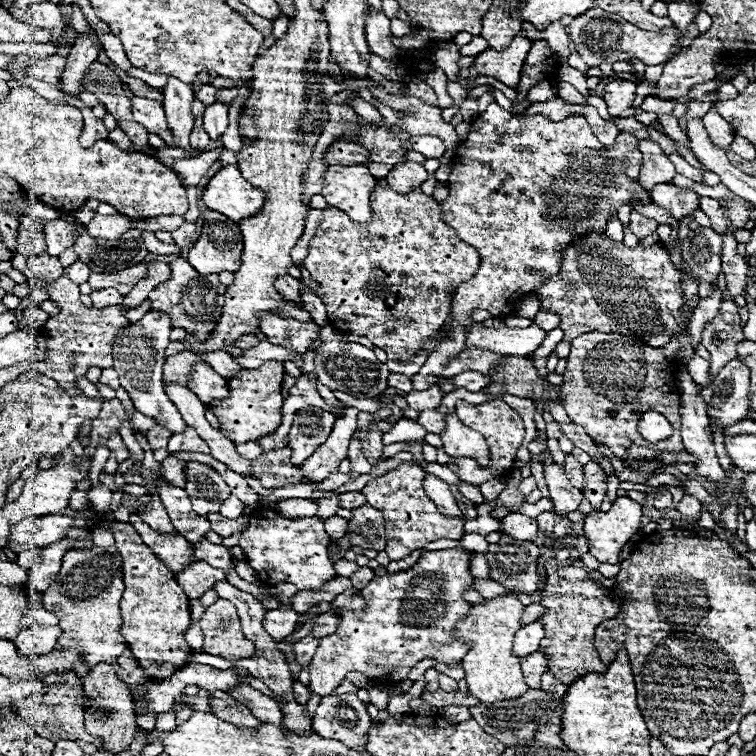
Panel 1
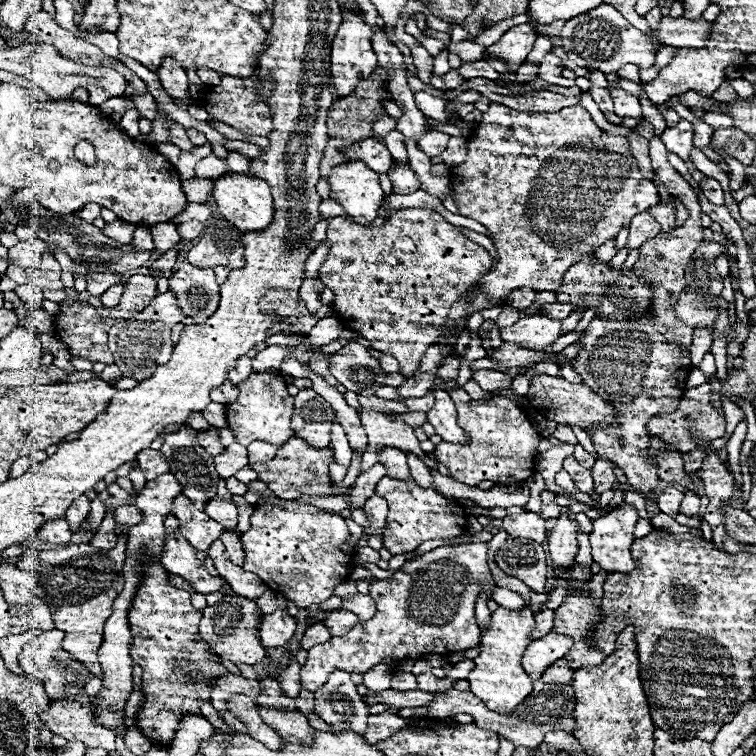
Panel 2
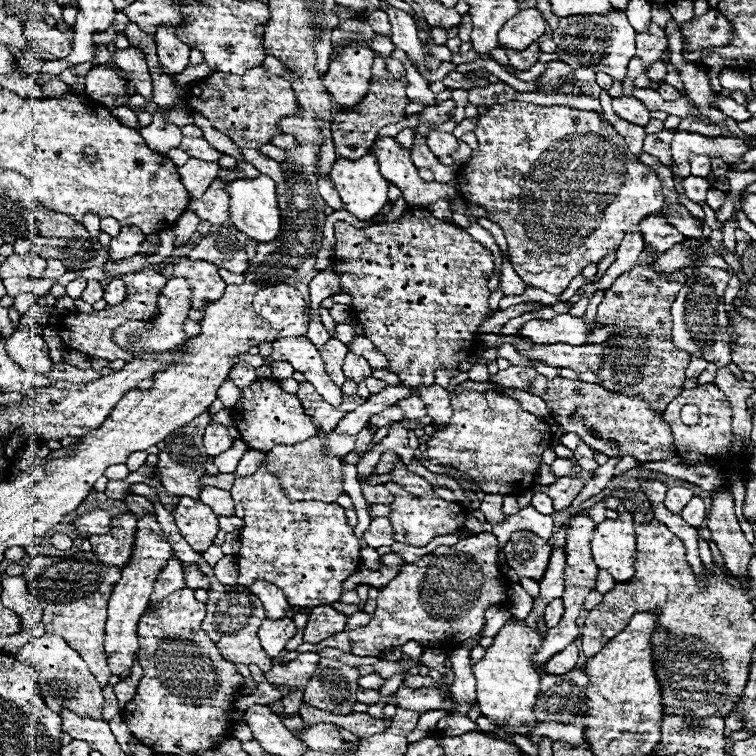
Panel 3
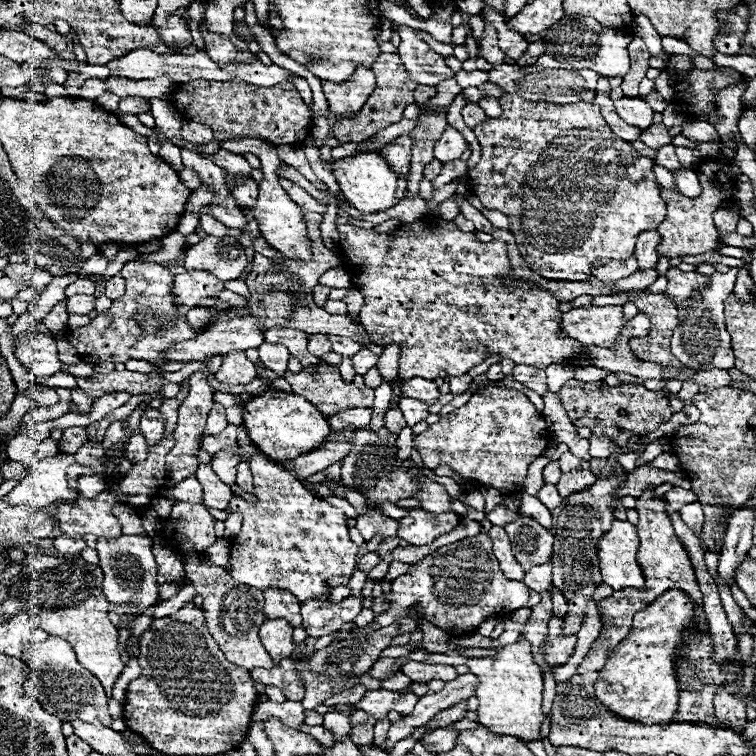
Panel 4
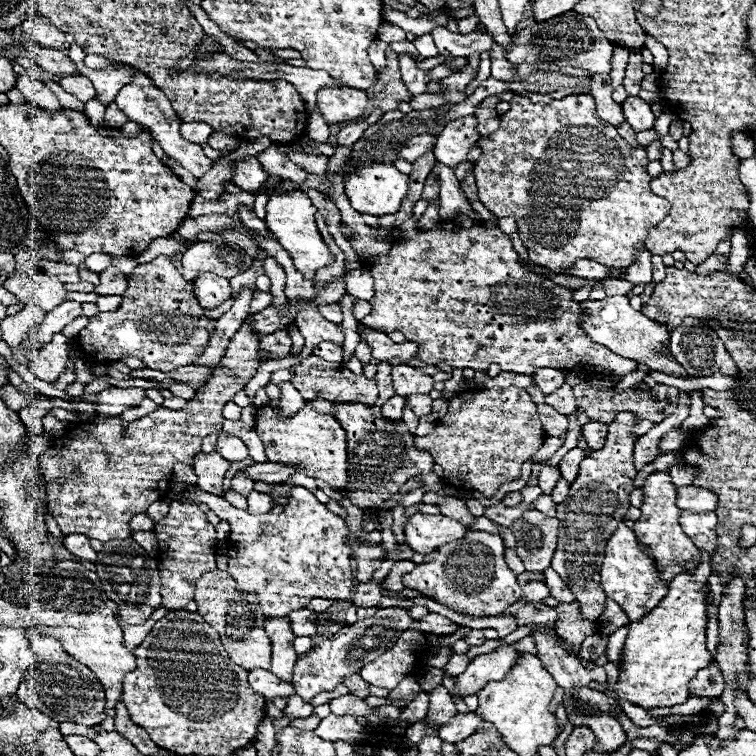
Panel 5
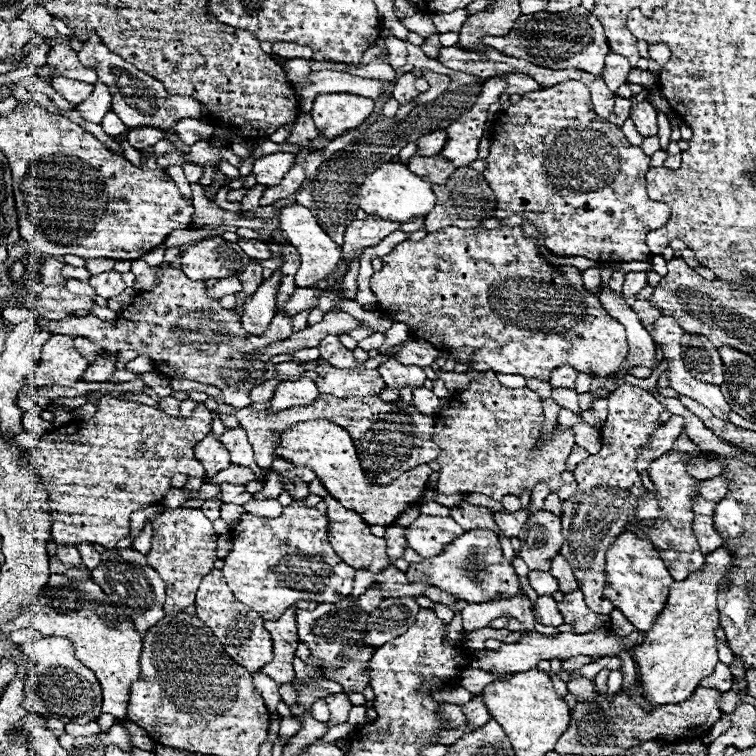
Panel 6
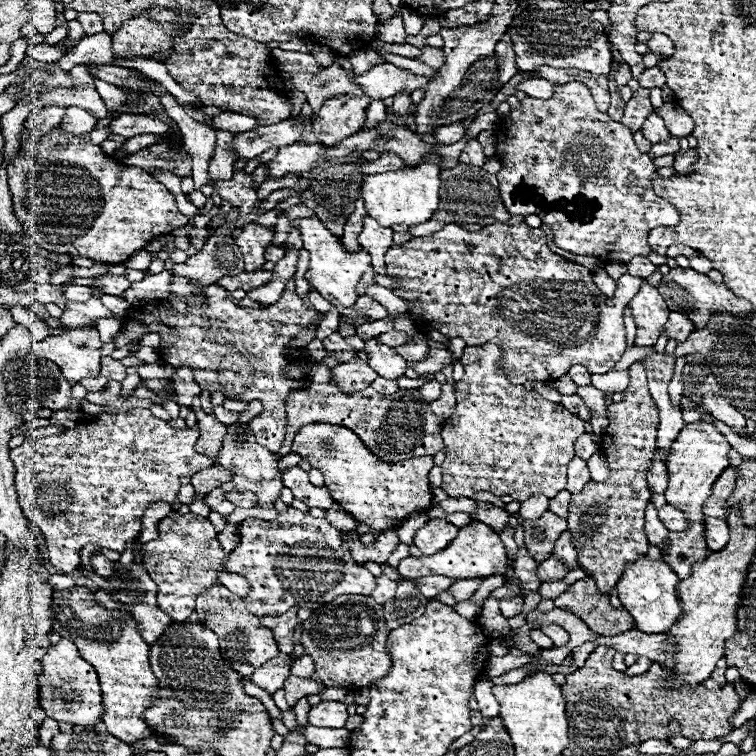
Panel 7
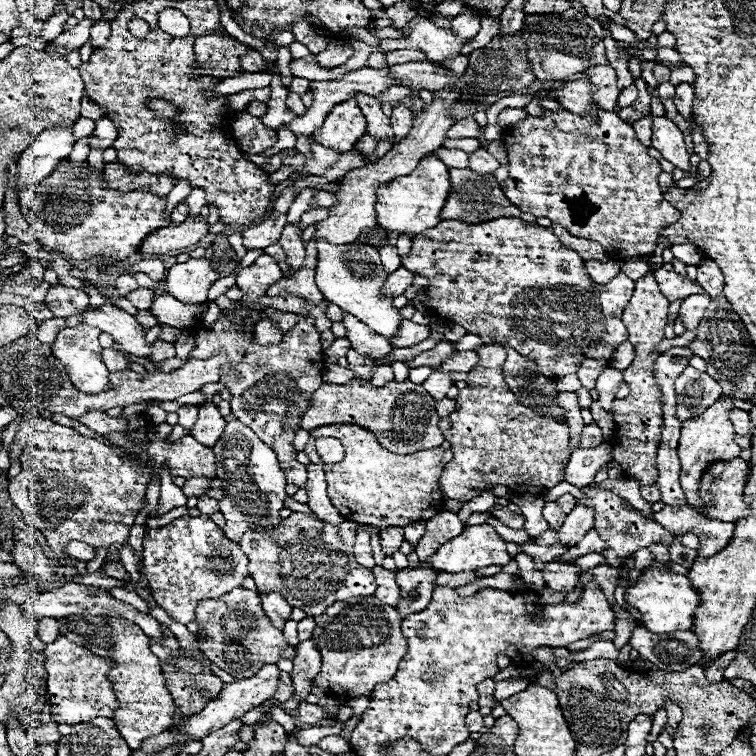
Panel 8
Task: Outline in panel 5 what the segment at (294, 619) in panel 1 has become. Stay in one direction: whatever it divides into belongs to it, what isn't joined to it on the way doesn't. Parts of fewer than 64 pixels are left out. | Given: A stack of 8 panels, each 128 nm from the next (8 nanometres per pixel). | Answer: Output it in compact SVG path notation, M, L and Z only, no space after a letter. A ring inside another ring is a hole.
M266 618L264 630L272 642L272 668L270 668L270 672L282 680L292 678L292 668L294 668L298 656L292 648L294 634L292 634L288 618Z

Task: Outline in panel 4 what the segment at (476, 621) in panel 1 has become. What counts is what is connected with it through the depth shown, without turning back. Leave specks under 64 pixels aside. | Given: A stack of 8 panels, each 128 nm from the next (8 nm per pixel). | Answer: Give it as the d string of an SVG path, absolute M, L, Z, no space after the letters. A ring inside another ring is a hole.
M522 636L512 644L500 648L494 656L476 658L472 674L478 678L476 698L480 700L478 706L478 722L490 728L496 734L516 736L524 742L540 738L540 724L544 720L542 714L542 672L540 666L534 662L530 642Z

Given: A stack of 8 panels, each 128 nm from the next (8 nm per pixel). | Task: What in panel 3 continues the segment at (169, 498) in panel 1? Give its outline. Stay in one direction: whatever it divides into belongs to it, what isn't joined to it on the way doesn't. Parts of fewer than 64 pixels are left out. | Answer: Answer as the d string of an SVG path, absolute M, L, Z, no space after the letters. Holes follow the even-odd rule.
M188 496L180 498L174 510L174 520L184 540L198 552L208 550L220 530L218 518L212 514L212 510Z

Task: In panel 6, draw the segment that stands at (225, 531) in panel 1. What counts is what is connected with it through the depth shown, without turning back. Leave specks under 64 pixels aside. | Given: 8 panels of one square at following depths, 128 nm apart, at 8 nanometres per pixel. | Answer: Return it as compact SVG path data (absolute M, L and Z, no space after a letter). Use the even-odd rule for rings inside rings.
M208 434L202 442L196 444L194 456L196 456L198 462L202 462L202 466L206 470L206 476L218 474L220 470L224 470L224 466L230 466L228 450L212 434Z

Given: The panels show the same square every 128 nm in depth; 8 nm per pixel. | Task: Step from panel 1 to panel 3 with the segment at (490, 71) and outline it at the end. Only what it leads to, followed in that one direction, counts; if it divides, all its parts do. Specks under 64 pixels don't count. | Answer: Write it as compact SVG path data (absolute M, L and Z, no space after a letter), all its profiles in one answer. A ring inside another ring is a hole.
M520 10L510 22L502 26L498 34L498 44L506 50L524 50L524 46L530 46L532 42L540 40L544 32L546 16L540 10Z

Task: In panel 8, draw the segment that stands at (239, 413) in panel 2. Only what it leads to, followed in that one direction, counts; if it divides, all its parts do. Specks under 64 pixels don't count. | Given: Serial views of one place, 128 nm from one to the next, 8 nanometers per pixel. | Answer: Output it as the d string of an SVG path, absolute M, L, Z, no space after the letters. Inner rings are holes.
M332 424L310 430L310 440L304 452L314 464L320 464L320 456L314 448L316 438L320 436L338 438L346 448L346 456L342 462L326 466L328 496L338 512L344 516L344 520L376 528L404 528L418 520L430 520L432 516L442 512L444 496L438 486L438 478L442 472L440 460L444 454L442 448L422 450L416 454L392 454L376 442L372 432L354 424Z

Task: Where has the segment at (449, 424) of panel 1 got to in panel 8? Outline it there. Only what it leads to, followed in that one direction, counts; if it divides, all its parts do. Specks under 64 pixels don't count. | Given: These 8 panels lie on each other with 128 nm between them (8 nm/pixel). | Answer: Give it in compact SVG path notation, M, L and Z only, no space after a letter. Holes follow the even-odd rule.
M346 314L344 326L348 330L348 340L352 342L352 348L360 350L360 354L370 356L372 360L380 360L392 354L394 346L386 338L380 338L380 334L376 334L372 328L364 326L358 318Z

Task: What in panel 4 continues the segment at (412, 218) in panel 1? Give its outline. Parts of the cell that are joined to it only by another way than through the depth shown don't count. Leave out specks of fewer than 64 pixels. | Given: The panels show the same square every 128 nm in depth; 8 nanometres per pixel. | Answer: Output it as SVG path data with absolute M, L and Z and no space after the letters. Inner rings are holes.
M426 214L422 218L418 218L416 222L412 224L400 224L394 232L382 232L378 234L376 230L364 230L364 228L358 228L358 226L352 226L348 222L348 218L336 218L336 230L340 234L340 256L342 256L342 264L344 268L348 270L350 274L350 280L352 284L362 292L364 296L364 306L360 310L360 322L364 326L364 330L368 330L368 334L372 334L372 344L376 346L392 346L392 344L398 344L400 346L400 358L398 358L398 376L400 378L414 378L414 376L420 376L420 378L436 378L440 370L448 372L448 376L460 376L460 374L466 374L470 368L474 368L476 364L484 362L488 356L502 356L504 358L510 358L514 360L514 364L526 364L526 366L532 366L532 368L548 368L550 364L560 364L564 362L566 358L570 358L570 354L574 350L580 350L582 344L572 340L572 338L562 338L558 334L560 330L560 318L562 318L562 312L558 312L558 300L546 292L546 290L538 290L538 288L528 288L528 282L522 282L522 280L512 280L512 268L508 264L508 258L506 258L506 244L498 238L494 238L492 242L480 242L476 240L474 232L462 232L456 228L456 224L453 221L445 221L442 218L434 218L434 214ZM354 270L356 270L356 276L354 276ZM506 272L508 274L508 280L506 280L506 286L504 280L500 278L500 274Z

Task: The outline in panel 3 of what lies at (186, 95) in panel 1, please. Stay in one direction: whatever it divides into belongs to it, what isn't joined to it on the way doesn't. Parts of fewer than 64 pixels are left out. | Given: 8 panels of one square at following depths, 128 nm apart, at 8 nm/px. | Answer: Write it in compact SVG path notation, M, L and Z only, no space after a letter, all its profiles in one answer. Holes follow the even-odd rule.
M160 26L156 32L156 46L158 46L158 62L164 68L164 74L168 74L172 80L184 66L188 66L188 54L190 48L174 36L172 28Z

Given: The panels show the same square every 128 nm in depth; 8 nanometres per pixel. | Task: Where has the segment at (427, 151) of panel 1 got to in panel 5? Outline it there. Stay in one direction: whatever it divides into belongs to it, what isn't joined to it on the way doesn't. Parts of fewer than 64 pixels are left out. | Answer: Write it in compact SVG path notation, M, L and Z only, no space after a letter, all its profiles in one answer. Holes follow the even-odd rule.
M464 116L460 120L448 122L436 140L436 160L446 166L456 166L466 160L470 148L476 146L480 134L476 130L476 118Z

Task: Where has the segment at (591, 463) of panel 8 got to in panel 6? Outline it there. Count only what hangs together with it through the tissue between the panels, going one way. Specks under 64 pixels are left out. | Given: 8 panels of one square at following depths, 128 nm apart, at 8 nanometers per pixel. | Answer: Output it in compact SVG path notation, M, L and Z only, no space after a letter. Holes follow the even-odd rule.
M564 472L564 474L562 474L562 486L560 486L560 490L556 492L558 498L560 498L560 500L566 500L566 498L572 496L574 492L576 492L574 476L572 476L572 472Z

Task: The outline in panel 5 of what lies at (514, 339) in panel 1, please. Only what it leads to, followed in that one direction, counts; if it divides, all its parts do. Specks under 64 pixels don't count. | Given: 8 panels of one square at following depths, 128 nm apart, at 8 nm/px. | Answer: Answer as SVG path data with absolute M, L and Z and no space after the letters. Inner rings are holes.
M606 296L604 300L586 300L580 304L580 328L584 334L606 348L610 348L616 354L622 354L626 358L632 358L640 364L646 364L650 370L660 370L668 376L678 376L678 378L688 378L686 370L674 360L666 356L656 356L654 352L664 348L668 344L668 330L666 326L646 318L642 312L636 312L630 308L626 296Z

